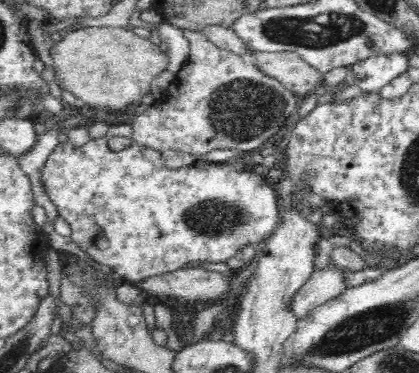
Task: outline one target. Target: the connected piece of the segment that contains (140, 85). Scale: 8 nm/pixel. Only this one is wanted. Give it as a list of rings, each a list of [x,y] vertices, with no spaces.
[[[86,27],[69,30],[59,42],[50,49],[53,59],[53,68],[59,86],[71,91],[83,104],[97,111],[117,111],[123,109],[135,100],[141,100],[149,95],[151,85],[159,74],[163,74],[169,68],[169,52],[161,52],[157,44],[153,44],[149,38],[142,38],[125,27]]]

